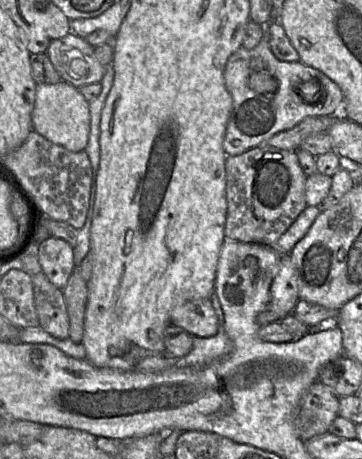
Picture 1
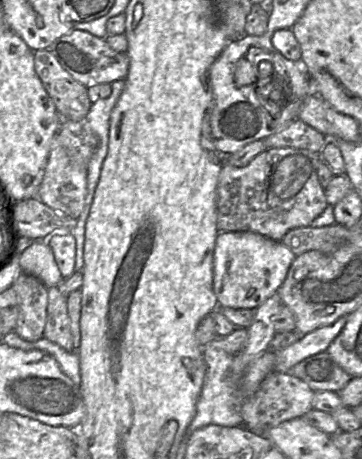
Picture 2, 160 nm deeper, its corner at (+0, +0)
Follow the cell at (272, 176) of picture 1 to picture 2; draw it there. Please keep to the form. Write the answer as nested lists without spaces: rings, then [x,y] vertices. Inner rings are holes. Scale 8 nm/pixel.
[[[290,147],[268,148],[241,167],[224,161],[216,189],[219,232],[252,231],[271,240],[281,241],[289,230],[309,226],[328,206],[324,188],[317,176],[320,161],[320,153]]]

